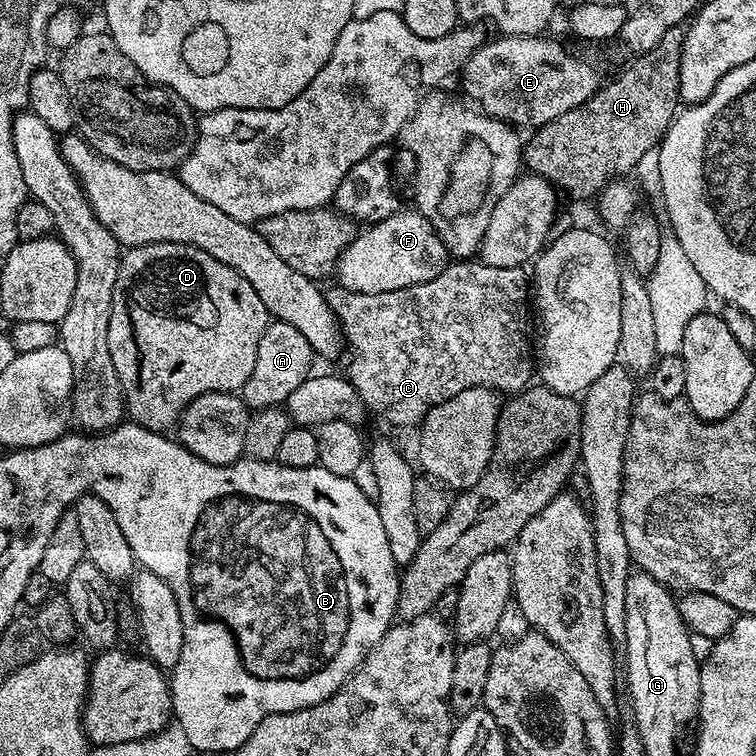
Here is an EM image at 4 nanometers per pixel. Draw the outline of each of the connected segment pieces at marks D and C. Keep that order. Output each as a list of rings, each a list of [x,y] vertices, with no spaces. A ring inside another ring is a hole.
[[[154,242],[129,247],[120,257],[118,276],[120,281],[114,282],[114,288],[120,291],[122,296],[128,296],[128,320],[132,323],[132,336],[136,339],[136,352],[140,355],[140,385],[137,388],[129,387],[126,392],[126,412],[135,423],[141,424],[143,428],[149,428],[151,432],[164,434],[169,431],[167,428],[177,427],[178,421],[199,396],[204,396],[208,392],[236,394],[243,389],[245,382],[252,377],[254,358],[258,358],[258,338],[262,338],[266,326],[270,323],[270,317],[254,286],[250,286],[250,282],[246,282],[246,278],[242,278],[238,270],[230,270],[230,266],[218,262],[218,258],[210,258],[206,250],[198,250],[189,244]]]
[[[452,262],[442,270],[436,278],[428,282],[419,282],[418,285],[406,286],[405,289],[392,290],[389,293],[366,294],[351,292],[339,286],[327,289],[328,305],[340,324],[343,339],[352,347],[352,361],[348,364],[346,377],[353,384],[354,390],[364,399],[373,411],[381,412],[392,424],[401,424],[408,428],[411,424],[419,425],[427,416],[428,411],[438,407],[442,402],[454,398],[454,394],[462,394],[467,388],[490,388],[497,393],[515,394],[523,392],[529,387],[534,376],[534,344],[528,341],[528,320],[530,324],[530,280],[523,267],[503,269],[501,267],[488,266],[481,262]]]

